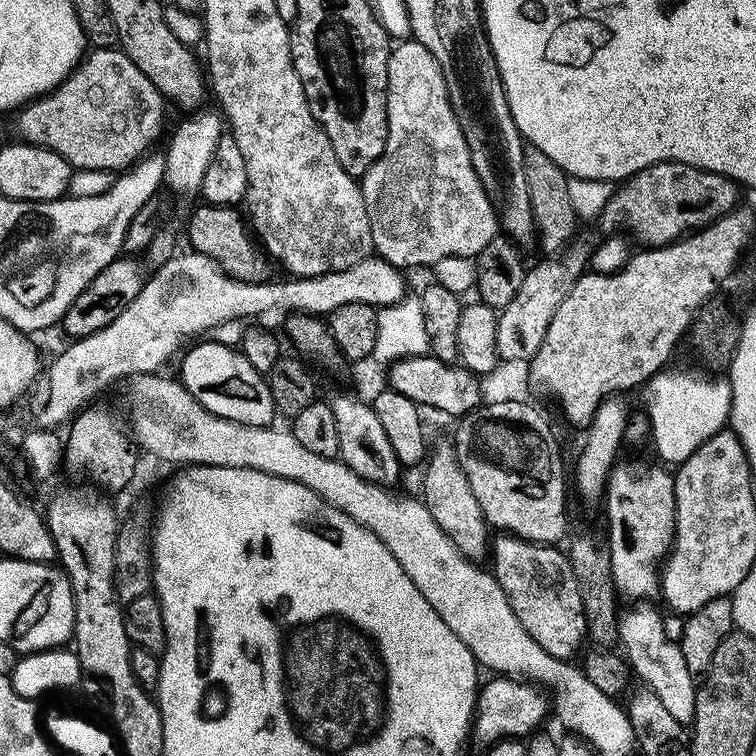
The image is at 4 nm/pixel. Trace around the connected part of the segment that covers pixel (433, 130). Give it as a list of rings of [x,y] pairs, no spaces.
[[[411,38],[391,49],[388,53],[388,133],[386,134],[386,146],[384,153],[370,166],[359,181],[360,189],[366,202],[366,210],[370,218],[370,230],[372,231],[372,247],[375,255],[381,260],[393,264],[395,268],[409,270],[408,268],[424,268],[434,266],[442,258],[451,256],[467,256],[474,258],[482,250],[486,250],[486,242],[490,242],[501,231],[500,222],[496,215],[496,208],[492,205],[492,199],[488,197],[488,191],[482,186],[478,174],[474,170],[474,162],[470,158],[470,146],[466,146],[466,138],[462,134],[462,126],[452,109],[452,103],[446,90],[446,78],[444,72],[438,66],[434,54],[426,50],[418,41]]]

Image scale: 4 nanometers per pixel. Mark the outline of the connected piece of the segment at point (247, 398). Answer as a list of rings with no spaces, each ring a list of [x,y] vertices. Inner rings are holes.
[[[215,342],[195,344],[185,354],[178,373],[180,383],[193,399],[215,416],[254,426],[271,425],[277,411],[269,381],[255,370],[243,353],[235,347]]]

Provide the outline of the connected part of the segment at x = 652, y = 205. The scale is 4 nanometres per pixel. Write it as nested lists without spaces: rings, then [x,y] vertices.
[[[663,160],[623,181],[600,212],[598,224],[608,234],[624,230],[620,228],[629,228],[644,246],[670,244],[698,228],[705,228],[731,208],[737,207],[736,191],[736,181],[727,180],[722,174],[703,172],[682,162]]]

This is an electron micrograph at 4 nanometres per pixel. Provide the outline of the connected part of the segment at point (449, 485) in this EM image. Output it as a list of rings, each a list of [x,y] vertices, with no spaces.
[[[452,450],[436,452],[430,460],[431,456],[427,461],[428,469],[422,474],[422,499],[426,510],[430,510],[434,522],[438,522],[438,526],[452,539],[452,544],[461,554],[473,562],[480,562],[483,556],[485,559],[490,548],[490,525],[478,506],[478,498],[474,498],[474,490],[470,490],[470,482],[460,468],[460,461]]]

